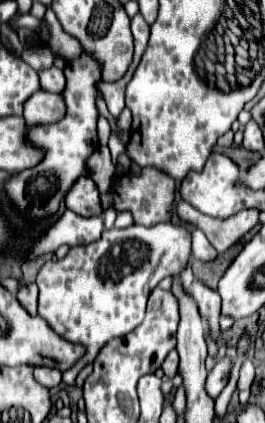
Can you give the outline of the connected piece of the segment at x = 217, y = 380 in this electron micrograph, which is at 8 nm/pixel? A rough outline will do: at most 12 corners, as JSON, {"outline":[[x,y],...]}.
{"outline":[[230,358],[216,364],[206,378],[206,392],[218,396],[230,376]]}

